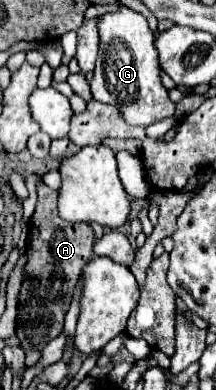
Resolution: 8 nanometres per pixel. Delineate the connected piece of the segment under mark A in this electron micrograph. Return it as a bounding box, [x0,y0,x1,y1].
[17,186,93,352]

